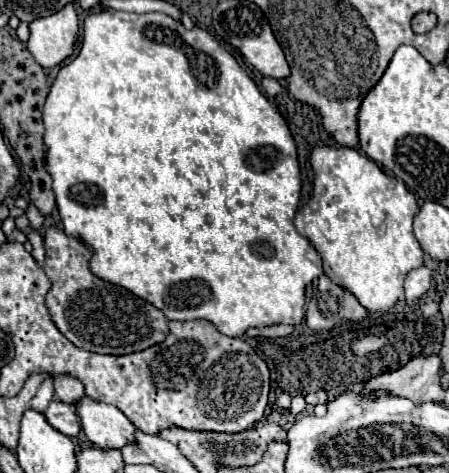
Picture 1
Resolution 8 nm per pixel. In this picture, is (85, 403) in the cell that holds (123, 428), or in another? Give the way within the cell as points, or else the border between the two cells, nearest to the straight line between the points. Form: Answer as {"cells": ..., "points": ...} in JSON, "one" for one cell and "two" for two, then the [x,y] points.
{"cells":"one","points":[[106,412]]}

